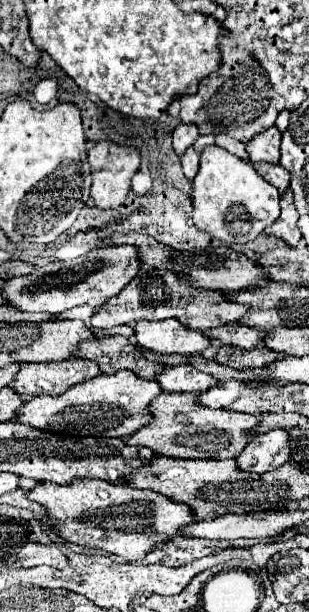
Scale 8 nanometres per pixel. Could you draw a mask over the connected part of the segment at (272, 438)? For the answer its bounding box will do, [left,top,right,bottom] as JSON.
[236,430,290,472]

